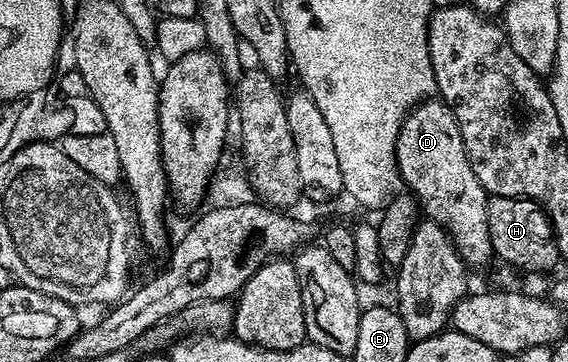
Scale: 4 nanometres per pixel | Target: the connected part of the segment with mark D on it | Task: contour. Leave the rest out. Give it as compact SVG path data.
M424 100L413 106L405 116L397 136L395 149L395 167L403 178L403 185L417 199L422 213L430 221L442 226L443 231L451 237L457 248L463 265L468 268L483 266L492 261L495 249L489 240L489 220L487 219L487 199L485 188L481 188L481 180L473 173L473 164L469 164L469 156L465 152L465 140L461 140L461 128L457 128L457 116L441 100Z

